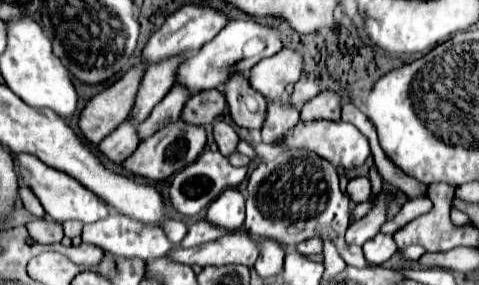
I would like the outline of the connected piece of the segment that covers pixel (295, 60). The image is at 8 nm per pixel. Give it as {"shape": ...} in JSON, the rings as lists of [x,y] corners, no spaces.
{"shape":[[[282,48],[278,54],[258,62],[248,76],[250,86],[264,98],[278,102],[282,100],[284,88],[296,82],[302,74],[302,56],[294,50]]]}

